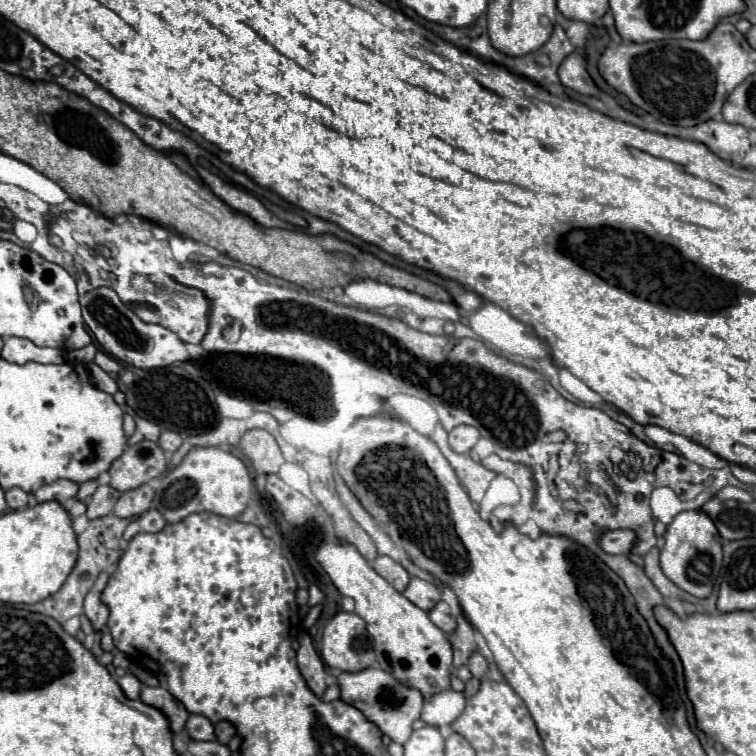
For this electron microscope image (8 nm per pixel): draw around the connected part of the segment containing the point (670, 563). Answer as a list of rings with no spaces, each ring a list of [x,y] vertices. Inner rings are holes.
[[[692,509],[692,511],[682,511],[674,517],[674,521],[668,525],[668,531],[664,535],[666,545],[660,553],[660,565],[664,575],[684,589],[686,593],[694,597],[708,597],[712,593],[714,581],[720,573],[722,567],[722,541],[716,525],[704,513],[702,509]]]

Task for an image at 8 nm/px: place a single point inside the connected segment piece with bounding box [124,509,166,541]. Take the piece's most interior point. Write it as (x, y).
(151, 522)

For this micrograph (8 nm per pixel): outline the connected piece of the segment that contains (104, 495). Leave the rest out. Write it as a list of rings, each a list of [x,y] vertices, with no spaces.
[[[98,485],[94,495],[90,497],[90,501],[86,503],[86,507],[88,507],[86,517],[88,519],[98,519],[98,517],[110,515],[114,511],[114,505],[116,505],[118,497],[120,497],[120,491],[116,491],[114,487]]]

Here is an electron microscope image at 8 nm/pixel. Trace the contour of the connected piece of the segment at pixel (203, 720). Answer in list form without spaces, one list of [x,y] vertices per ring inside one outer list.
[[[192,715],[190,721],[186,723],[186,731],[192,739],[196,741],[214,741],[216,735],[214,735],[214,725],[208,717],[204,715]]]

